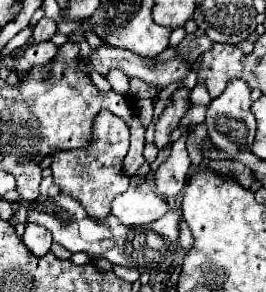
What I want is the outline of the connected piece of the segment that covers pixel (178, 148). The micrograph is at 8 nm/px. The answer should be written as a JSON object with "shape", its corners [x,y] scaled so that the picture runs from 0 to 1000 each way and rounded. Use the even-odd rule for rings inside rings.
{"shape":[[[680,469],[673,483],[643,490],[635,538],[605,558],[605,572],[583,592],[590,661],[605,675],[658,682],[703,627],[711,572],[718,572],[718,551],[711,551],[711,531],[695,510],[695,469]]]}

